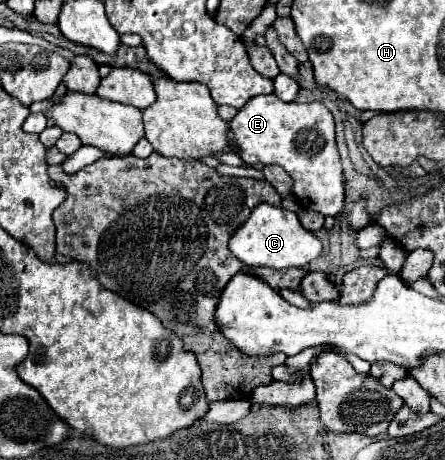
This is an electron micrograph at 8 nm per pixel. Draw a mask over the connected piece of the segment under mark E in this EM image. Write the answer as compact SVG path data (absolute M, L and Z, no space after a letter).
M275 94L257 96L237 112L231 120L231 130L245 154L245 164L279 164L293 178L293 194L307 210L315 210L323 216L337 216L341 212L345 202L345 184L335 146L335 122L325 104L283 102Z

